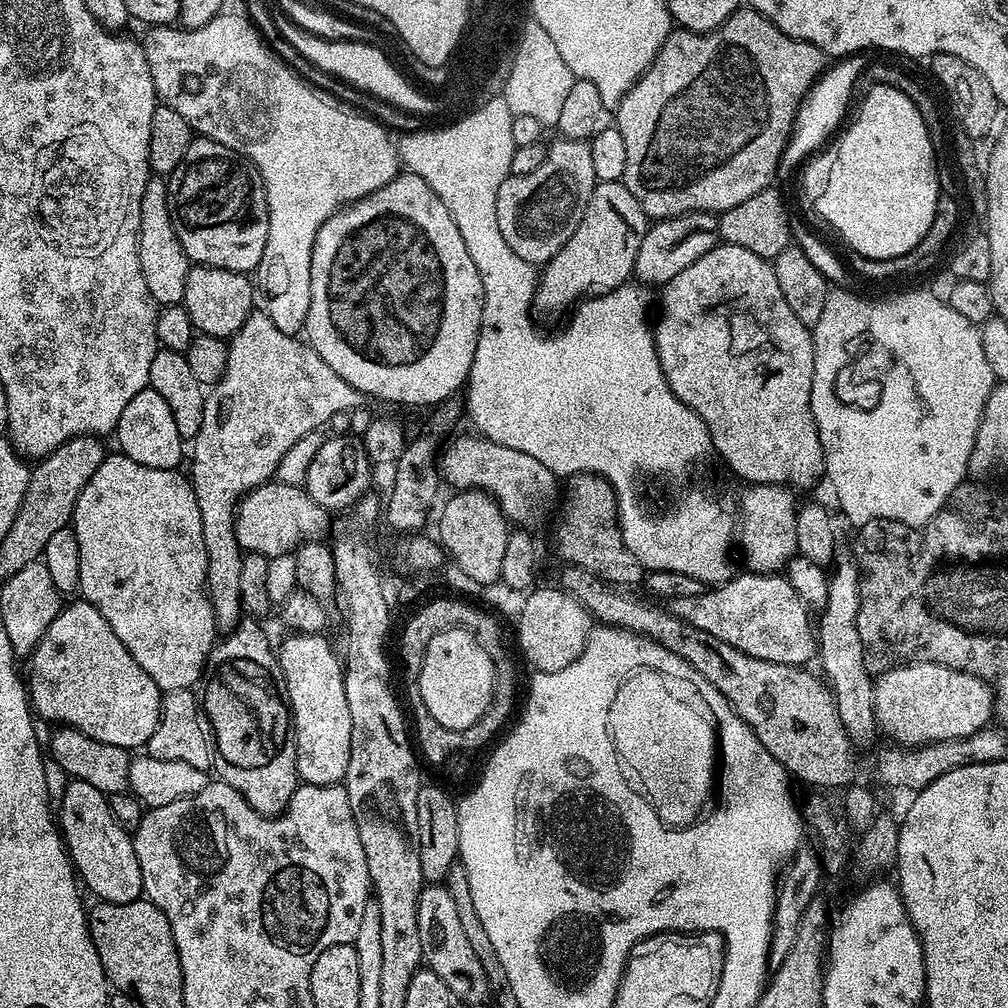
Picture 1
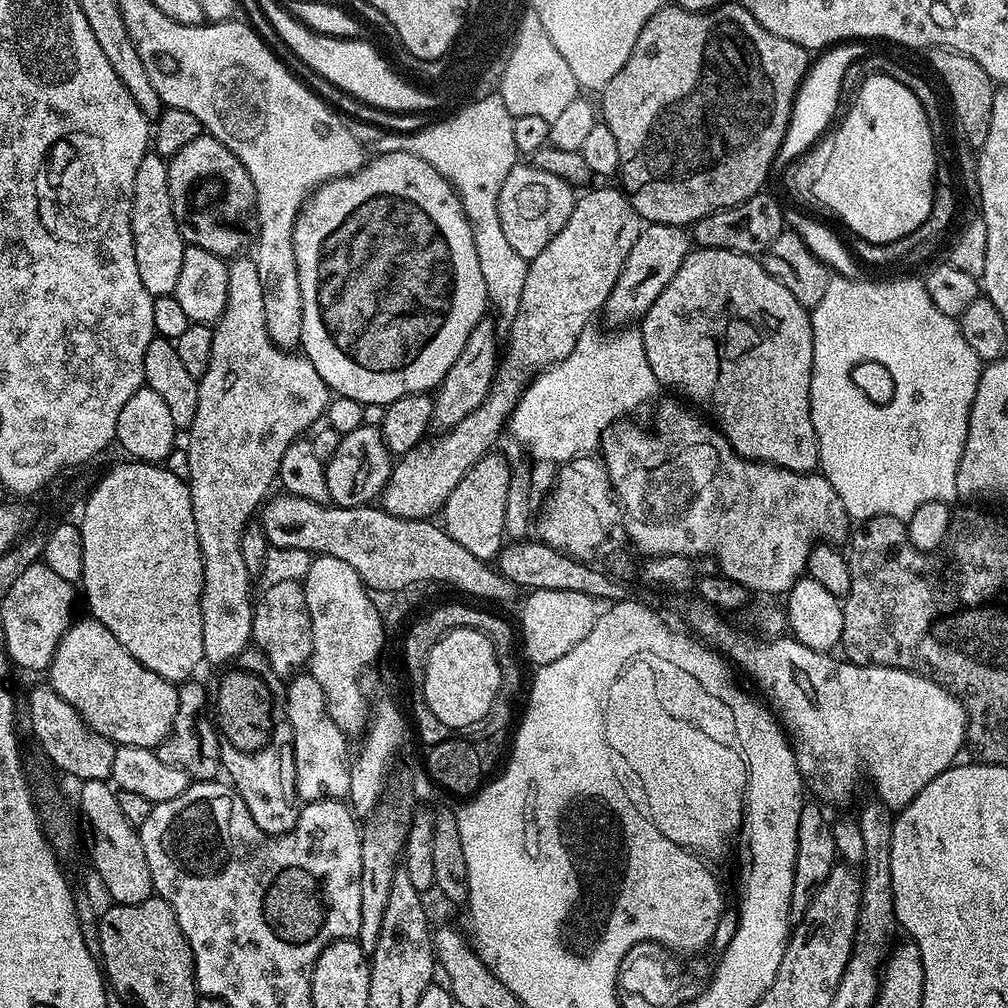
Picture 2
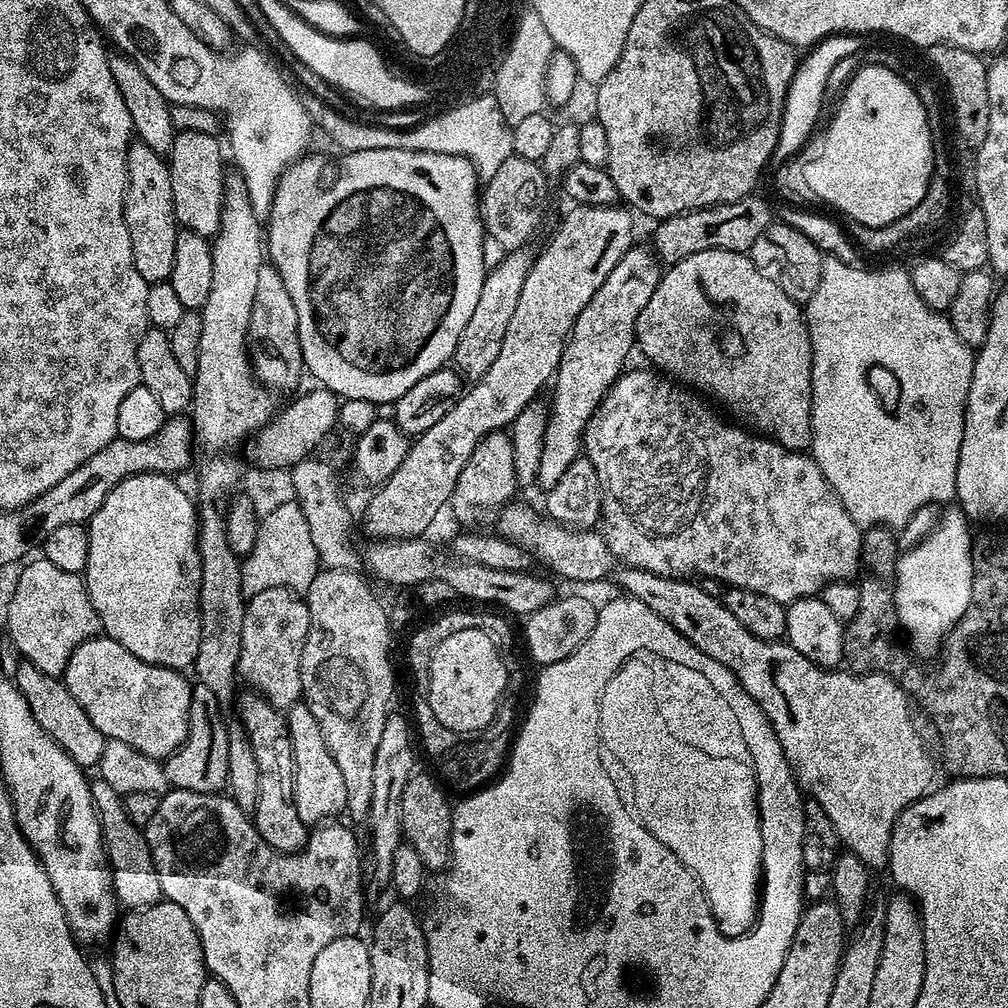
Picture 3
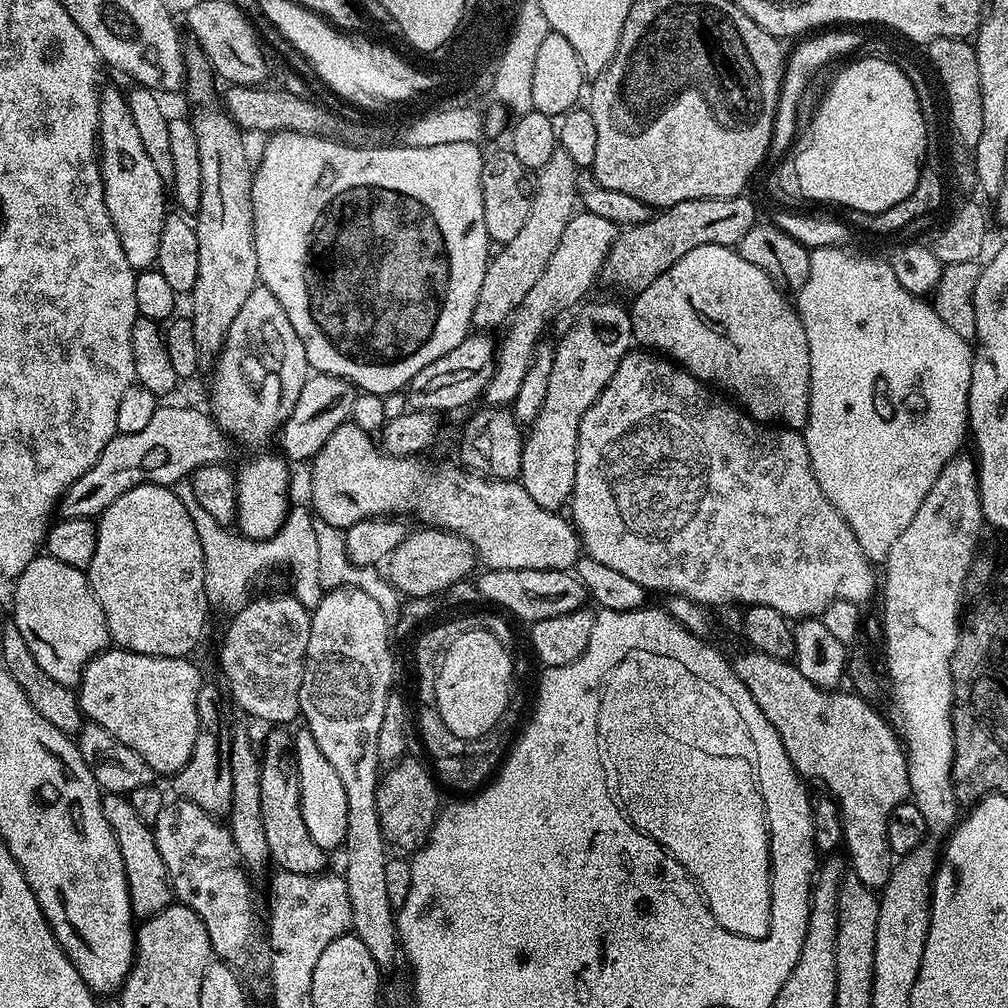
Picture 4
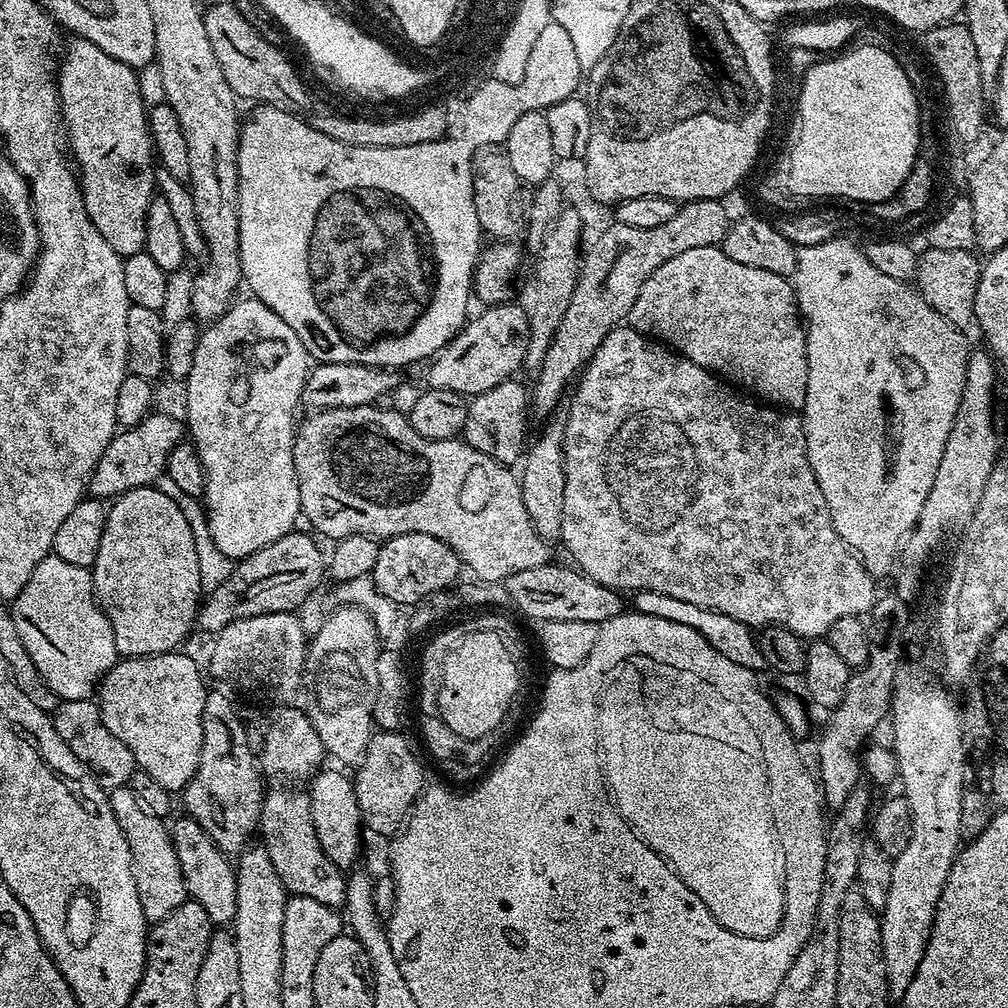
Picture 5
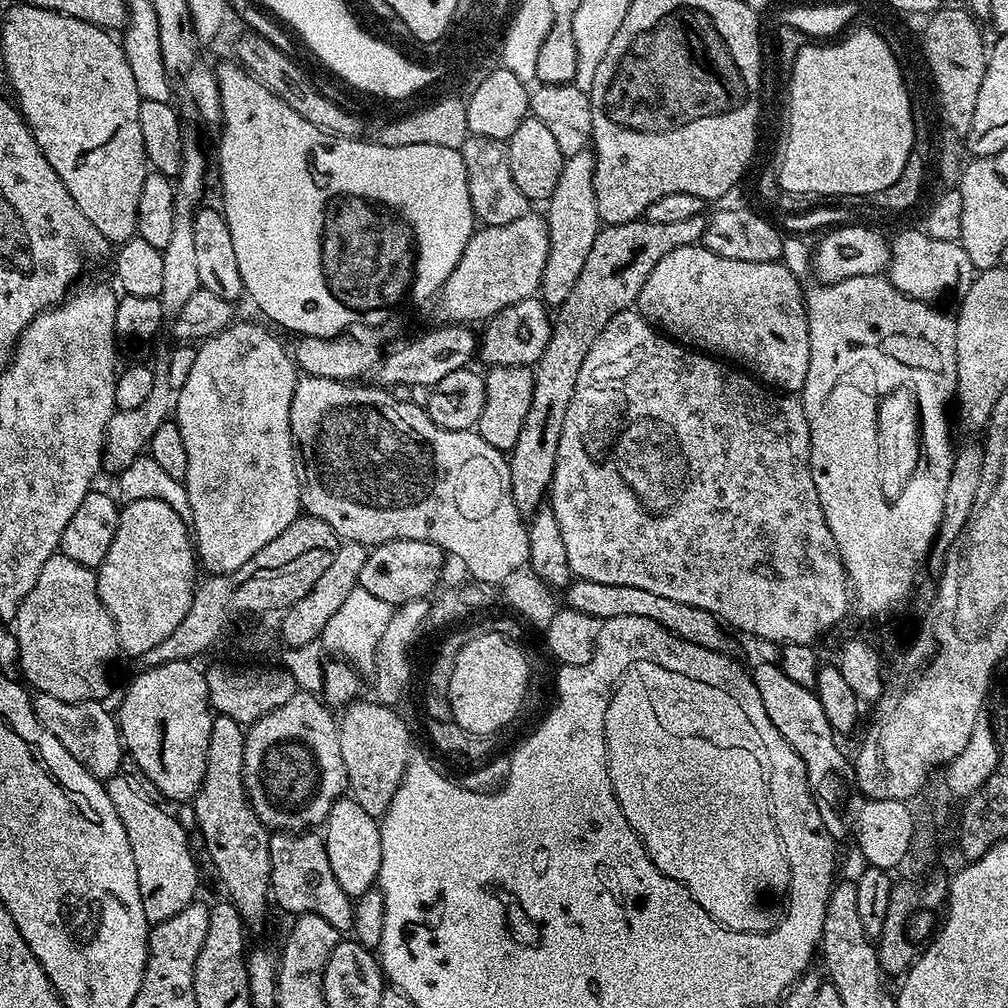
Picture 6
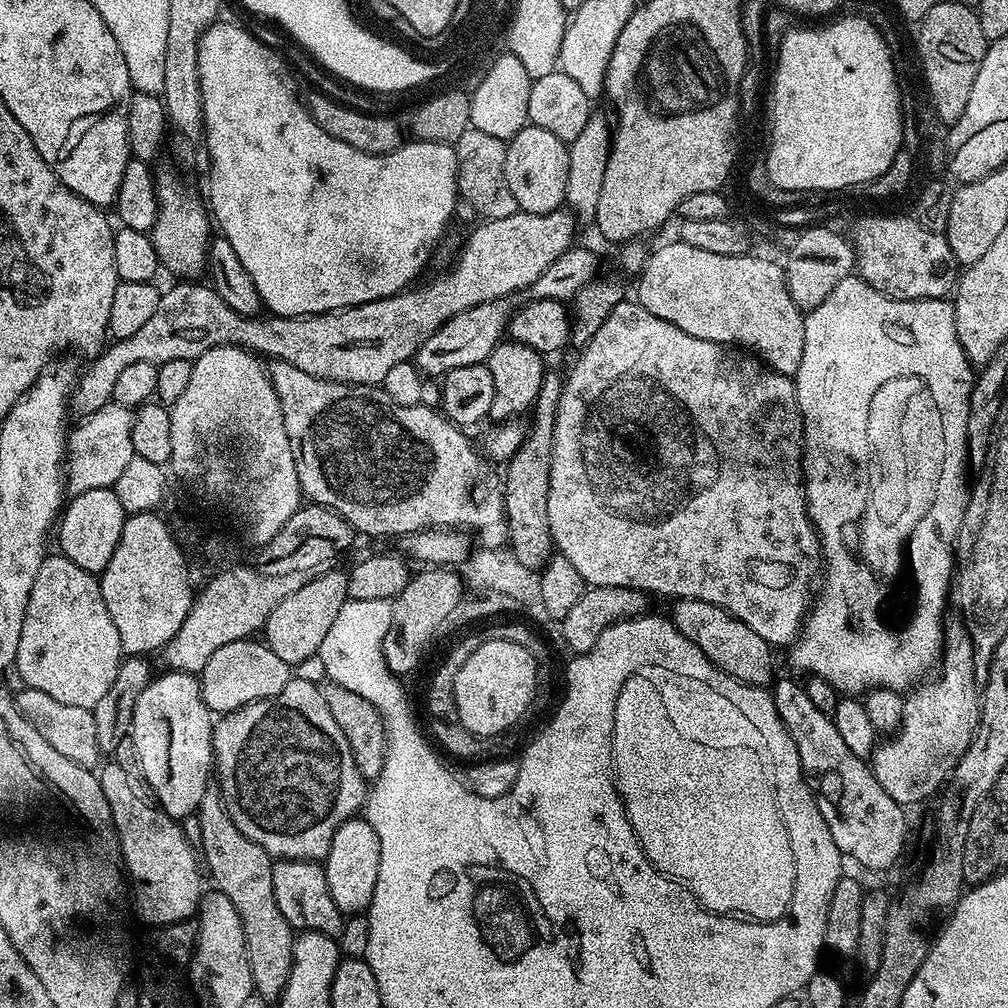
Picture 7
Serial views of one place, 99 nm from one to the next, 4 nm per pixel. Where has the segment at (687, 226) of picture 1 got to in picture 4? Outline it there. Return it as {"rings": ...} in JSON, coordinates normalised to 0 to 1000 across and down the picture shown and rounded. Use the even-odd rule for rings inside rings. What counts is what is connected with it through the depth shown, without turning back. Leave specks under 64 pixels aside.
{"rings":[[[587,298],[578,303],[579,307],[571,313],[571,318],[560,329],[556,338],[551,338],[550,363],[546,363],[546,380],[542,386],[542,395],[538,399],[538,407],[534,407],[534,415],[523,426],[518,446],[518,462],[514,478],[538,502],[538,506],[555,509],[556,503],[564,499],[569,482],[569,466],[571,465],[571,443],[573,442],[573,423],[577,411],[591,398],[593,391],[603,382],[609,373],[613,359],[628,348],[627,312],[611,298]]]}

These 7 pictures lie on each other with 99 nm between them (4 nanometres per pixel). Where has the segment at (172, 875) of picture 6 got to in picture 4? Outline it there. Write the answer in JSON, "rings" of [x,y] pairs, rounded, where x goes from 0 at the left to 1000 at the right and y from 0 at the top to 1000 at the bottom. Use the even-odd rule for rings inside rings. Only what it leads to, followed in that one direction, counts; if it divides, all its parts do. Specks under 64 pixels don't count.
{"rings":[[[107,788],[102,791],[101,797],[103,811],[105,815],[109,815],[109,823],[113,823],[113,831],[121,847],[132,910],[145,914],[172,896],[171,877],[167,873],[165,855],[161,855],[161,847],[157,847],[157,835],[149,818],[137,812],[137,808],[133,808],[133,800],[129,800],[126,789]]]}

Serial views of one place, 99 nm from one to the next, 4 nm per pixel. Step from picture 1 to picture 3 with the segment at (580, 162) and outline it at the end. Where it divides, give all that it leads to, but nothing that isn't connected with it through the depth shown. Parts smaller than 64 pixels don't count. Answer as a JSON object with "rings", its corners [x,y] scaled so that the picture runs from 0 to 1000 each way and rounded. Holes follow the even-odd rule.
{"rings":[[[511,153],[502,157],[502,161],[498,161],[494,170],[479,184],[476,194],[476,216],[480,220],[483,237],[494,240],[494,244],[501,248],[519,247],[540,218],[540,197],[544,194],[544,183],[545,176],[541,175],[539,166],[533,160],[523,159]]]}

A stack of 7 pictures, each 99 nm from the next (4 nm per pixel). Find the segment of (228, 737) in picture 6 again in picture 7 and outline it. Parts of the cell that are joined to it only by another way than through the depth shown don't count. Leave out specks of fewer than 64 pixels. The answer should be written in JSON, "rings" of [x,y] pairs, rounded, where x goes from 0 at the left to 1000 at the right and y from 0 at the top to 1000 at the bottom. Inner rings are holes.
{"rings":[[[203,792],[198,797],[196,803],[196,811],[198,810],[198,837],[196,833],[196,841],[200,846],[201,856],[204,858],[204,865],[210,868],[210,873],[217,884],[222,885],[232,895],[232,901],[236,903],[236,907],[240,911],[240,919],[242,920],[242,930],[246,938],[246,953],[248,954],[248,966],[250,967],[250,978],[255,989],[259,988],[262,992],[273,994],[277,992],[280,985],[284,982],[284,974],[288,968],[288,958],[290,957],[290,934],[292,932],[292,922],[288,915],[284,915],[284,910],[281,909],[280,903],[276,901],[276,894],[272,891],[272,867],[270,866],[271,850],[267,849],[264,842],[256,839],[256,835],[252,835],[248,831],[244,831],[244,827],[240,827],[240,823],[236,823],[236,819],[232,817],[226,807],[226,803],[222,801],[217,793]]]}

